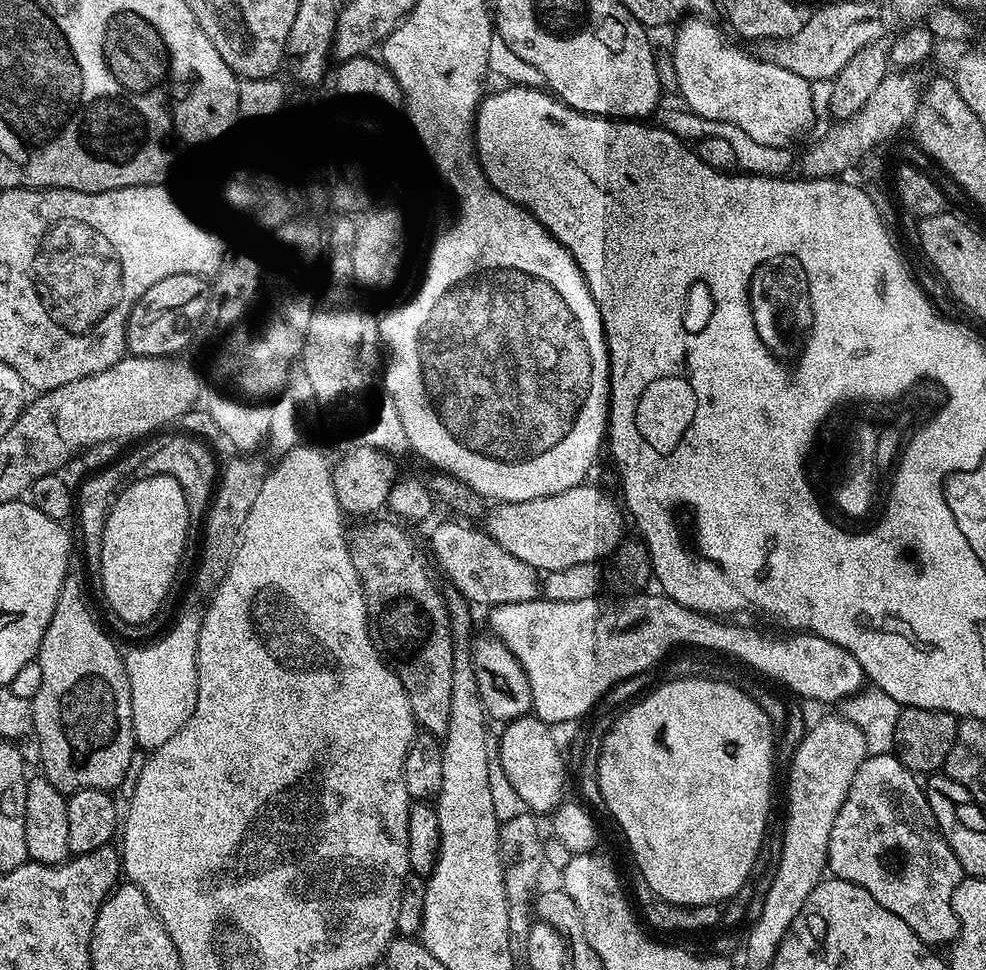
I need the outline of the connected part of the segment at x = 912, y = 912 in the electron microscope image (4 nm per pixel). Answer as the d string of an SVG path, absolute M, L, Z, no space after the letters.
M895 754L866 756L862 764L858 766L857 773L850 785L849 793L846 794L846 800L842 803L842 808L838 811L836 819L834 819L834 826L830 832L827 871L835 879L849 880L865 888L873 898L878 902L882 902L882 906L886 906L886 910L898 914L898 918L902 918L902 922L906 922L906 926L910 926L910 930L914 930L914 934L918 934L918 938L922 938L925 944L929 946L941 946L940 944L945 944L945 946L948 946L955 941L956 935L960 933L960 923L956 917L955 910L952 909L952 899L954 898L954 890L961 882L962 869L958 858L954 854L954 850L950 850L946 838L936 825L934 810L930 810L927 791L922 787L921 781L919 784L916 780L919 780L917 773L911 772Z

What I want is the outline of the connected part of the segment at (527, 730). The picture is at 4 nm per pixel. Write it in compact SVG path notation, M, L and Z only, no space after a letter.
M529 714L518 718L517 720L509 720L503 725L504 733L500 736L500 755L498 761L505 771L506 778L509 779L510 786L514 786L514 790L518 792L518 797L524 804L525 809L533 814L551 814L565 799L564 793L564 774L566 775L566 756L560 753L560 744L556 741L556 736L549 725L542 723L534 714Z

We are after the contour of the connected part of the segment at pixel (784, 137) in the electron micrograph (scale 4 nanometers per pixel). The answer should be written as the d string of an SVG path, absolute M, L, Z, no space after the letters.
M684 18L675 25L676 37L672 40L672 68L676 71L676 84L680 87L680 96L685 100L687 111L696 112L702 118L707 120L717 120L718 122L730 122L740 129L746 130L746 134L750 134L750 138L754 138L758 142L762 142L762 146L778 146L779 148L787 148L795 145L795 140L800 140L812 128L812 123L816 120L816 100L812 97L813 81L806 78L798 78L798 74L790 74L790 70L782 70L782 66L774 66L770 62L761 60L759 55L743 52L740 48L735 48L730 41L724 37L724 32L716 24L711 24L708 20L698 20L702 18Z

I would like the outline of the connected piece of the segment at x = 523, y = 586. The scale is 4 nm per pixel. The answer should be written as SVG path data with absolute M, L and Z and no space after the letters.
M448 520L440 524L432 532L432 552L440 563L442 571L448 575L448 580L453 584L455 591L468 601L469 605L488 604L509 604L510 602L530 602L537 599L542 592L542 576L536 569L526 566L526 562L518 562L514 554L502 550L494 538L490 538L487 531L471 528L468 524L459 524L456 520Z

